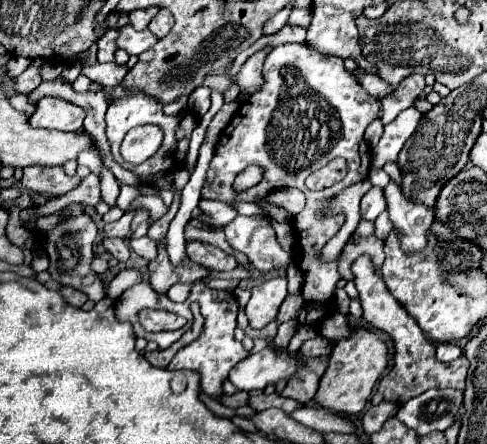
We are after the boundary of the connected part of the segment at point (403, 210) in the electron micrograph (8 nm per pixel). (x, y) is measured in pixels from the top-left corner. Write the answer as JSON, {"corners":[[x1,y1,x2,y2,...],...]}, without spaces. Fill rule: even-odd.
{"corners":[[394,182,384,188,384,194,388,200,388,214,400,234,402,248,410,252,422,250,422,246,426,246,428,226,434,222,434,208,408,200]]}

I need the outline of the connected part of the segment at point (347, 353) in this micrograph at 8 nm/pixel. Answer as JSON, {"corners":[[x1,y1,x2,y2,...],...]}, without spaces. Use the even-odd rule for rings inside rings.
{"corners":[[356,328,352,338,348,338,348,342,334,344,328,368,326,368,326,372,320,380,320,386,314,394,314,402,322,408,328,408,334,414,342,412,348,416,356,416,366,406,366,402,374,390,374,384,378,382,380,374,388,366,386,354,388,354,388,350,386,350,384,342,378,340,378,336,374,332]]}

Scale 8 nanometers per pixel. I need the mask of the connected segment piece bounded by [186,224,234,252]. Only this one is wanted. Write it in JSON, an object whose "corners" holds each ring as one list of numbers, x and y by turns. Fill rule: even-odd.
{"corners":[[186,226,186,238,190,240,202,240,202,242,208,242,212,246,218,246,222,250,228,250,228,252,234,252,232,246,226,242,224,238,224,232,222,230,196,230,194,226]]}

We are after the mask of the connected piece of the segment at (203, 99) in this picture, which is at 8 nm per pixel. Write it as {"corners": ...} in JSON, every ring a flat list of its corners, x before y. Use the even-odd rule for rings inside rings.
{"corners":[[196,88,192,94,190,94,190,100,188,100,188,108,200,118,208,112,210,108,210,88]]}

